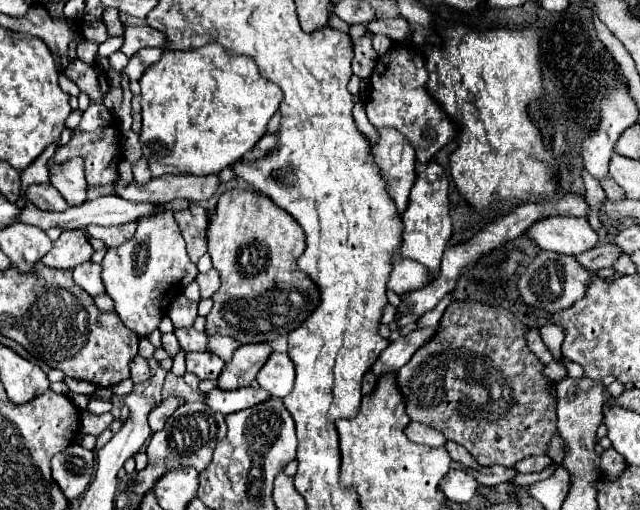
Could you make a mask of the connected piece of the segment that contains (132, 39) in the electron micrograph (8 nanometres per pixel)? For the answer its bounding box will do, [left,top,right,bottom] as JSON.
[121,25,165,57]

